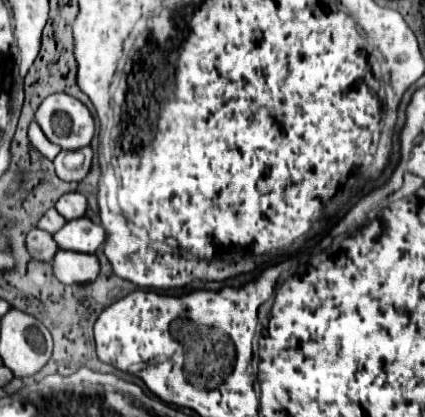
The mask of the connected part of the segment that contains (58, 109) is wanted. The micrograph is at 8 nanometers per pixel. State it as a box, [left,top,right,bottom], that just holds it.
[35,94,95,150]

